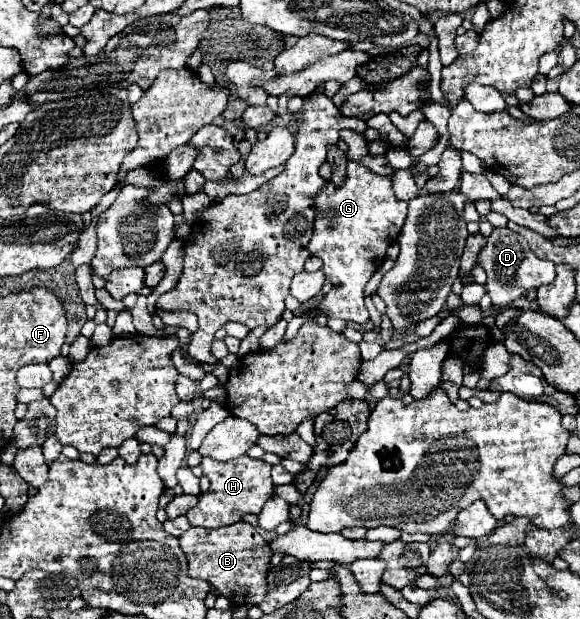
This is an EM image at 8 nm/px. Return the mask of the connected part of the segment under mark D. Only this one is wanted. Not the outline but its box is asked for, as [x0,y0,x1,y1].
[480,228,556,310]

